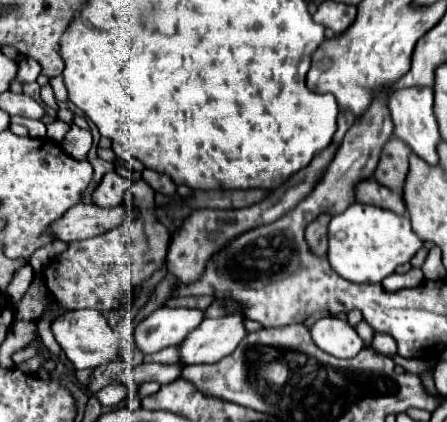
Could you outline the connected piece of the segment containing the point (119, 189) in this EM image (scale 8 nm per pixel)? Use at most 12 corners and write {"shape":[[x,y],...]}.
{"shape":[[107,172],[91,194],[91,202],[113,208],[123,202],[131,184]]}

